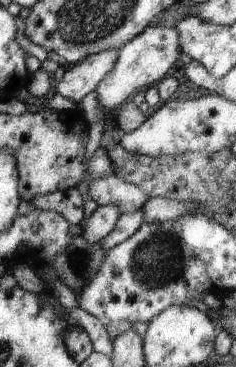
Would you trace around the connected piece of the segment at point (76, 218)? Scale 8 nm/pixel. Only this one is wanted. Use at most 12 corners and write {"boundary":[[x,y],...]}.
{"boundary":[[77,188],[37,195],[36,209],[55,211],[74,226],[85,218]]}

